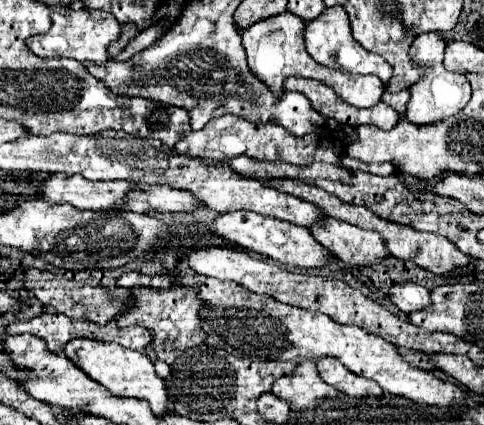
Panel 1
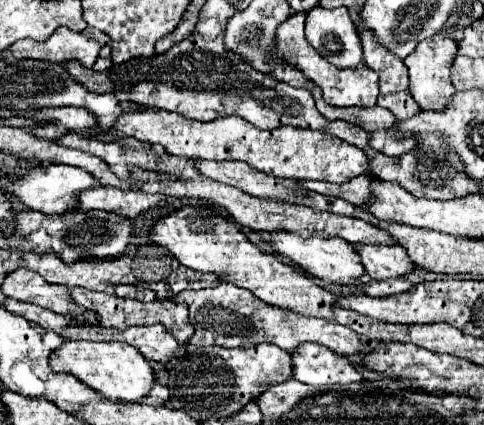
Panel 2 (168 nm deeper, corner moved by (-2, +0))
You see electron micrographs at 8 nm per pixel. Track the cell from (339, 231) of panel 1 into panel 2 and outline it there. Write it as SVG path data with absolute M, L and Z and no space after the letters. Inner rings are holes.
M353 244L353 250L361 256L361 264L373 280L399 278L413 270L405 248L399 244Z

